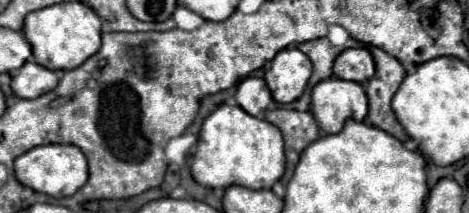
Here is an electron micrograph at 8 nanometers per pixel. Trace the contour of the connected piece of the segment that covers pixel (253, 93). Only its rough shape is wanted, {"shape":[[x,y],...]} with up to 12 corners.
{"shape":[[247,76],[235,102],[261,118],[273,102],[263,78]]}

